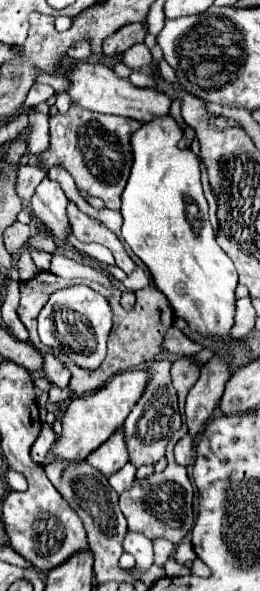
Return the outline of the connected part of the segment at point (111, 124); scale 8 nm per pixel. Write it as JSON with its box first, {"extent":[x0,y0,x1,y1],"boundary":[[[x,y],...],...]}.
{"extent":[38,107,140,211],"boundary":[[[70,107],[66,115],[58,113],[50,117],[50,145],[40,153],[38,163],[46,169],[52,165],[62,165],[74,177],[80,191],[86,191],[92,197],[100,197],[108,209],[120,211],[120,195],[132,167],[130,133],[140,125],[140,121],[130,117],[104,115],[86,111],[82,107]]]}

